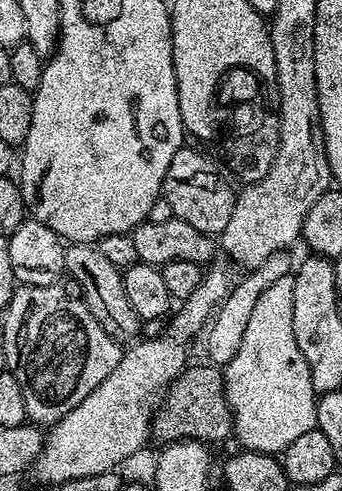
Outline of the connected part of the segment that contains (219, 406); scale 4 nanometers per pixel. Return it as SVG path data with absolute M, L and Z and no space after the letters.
M186 365L180 376L165 391L160 406L153 413L151 434L161 444L196 440L206 444L221 442L233 434L233 413L225 399L225 375L216 365Z

